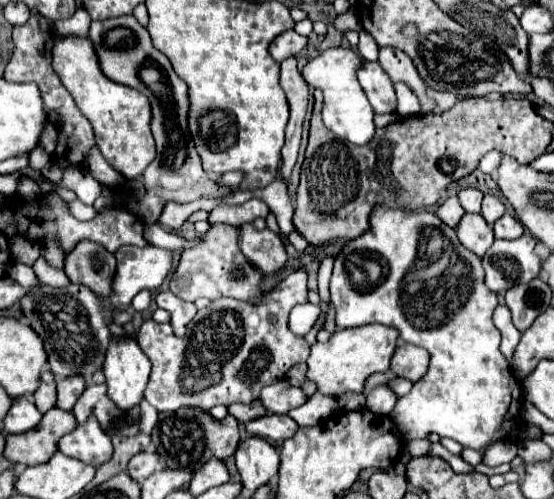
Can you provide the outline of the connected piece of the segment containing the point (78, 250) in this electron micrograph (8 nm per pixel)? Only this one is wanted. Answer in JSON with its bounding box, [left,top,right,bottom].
[64,240,116,296]

